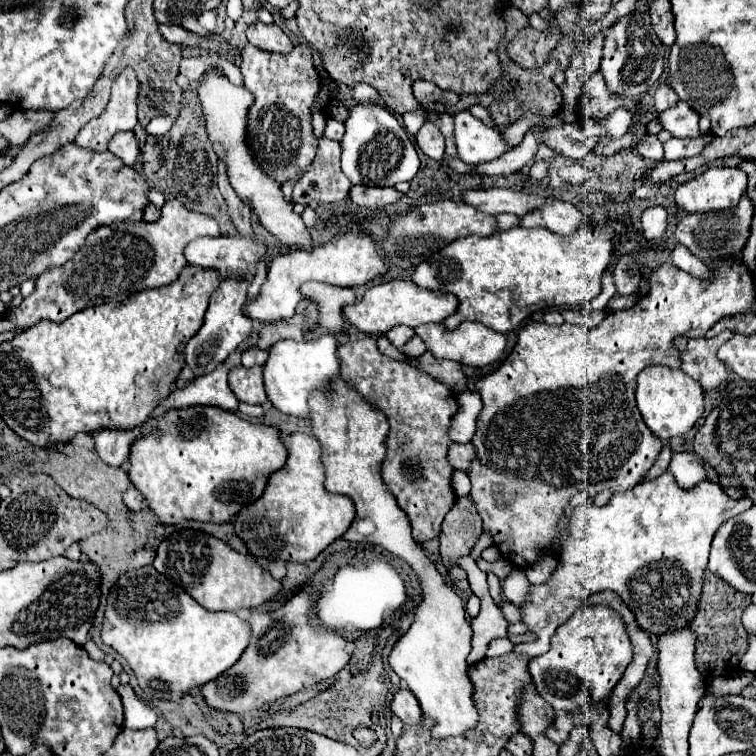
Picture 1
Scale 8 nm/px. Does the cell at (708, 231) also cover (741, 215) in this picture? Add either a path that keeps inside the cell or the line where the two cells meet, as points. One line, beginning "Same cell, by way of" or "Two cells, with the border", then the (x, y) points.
Same cell, by way of (717, 226), (740, 227)

